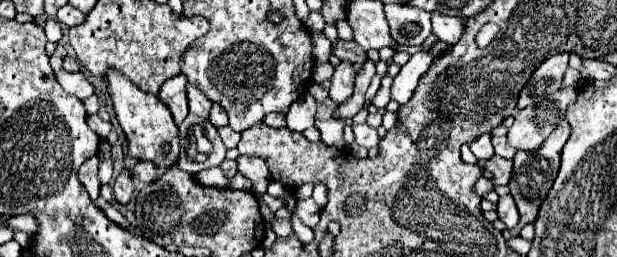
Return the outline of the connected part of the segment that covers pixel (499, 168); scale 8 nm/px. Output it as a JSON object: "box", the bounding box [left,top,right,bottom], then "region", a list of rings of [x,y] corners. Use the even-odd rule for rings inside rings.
{"box":[484,154,512,186],"region":[[[494,154],[484,166],[494,174],[496,184],[502,184],[502,186],[508,184],[508,180],[510,180],[510,172],[512,172],[512,160],[506,160],[506,158]]]}

